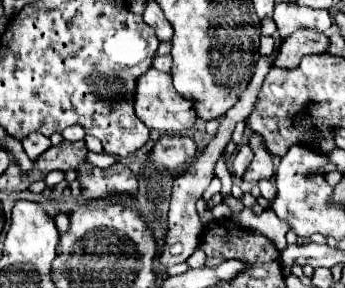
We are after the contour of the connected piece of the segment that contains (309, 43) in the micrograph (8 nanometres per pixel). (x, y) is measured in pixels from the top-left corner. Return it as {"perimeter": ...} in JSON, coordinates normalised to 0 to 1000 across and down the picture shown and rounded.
{"perimeter":[[[872,97],[867,111],[849,111],[809,153],[791,229],[809,236],[855,236],[867,229],[872,201],[884,188],[936,188],[954,167],[954,132],[936,111],[901,111]]]}

